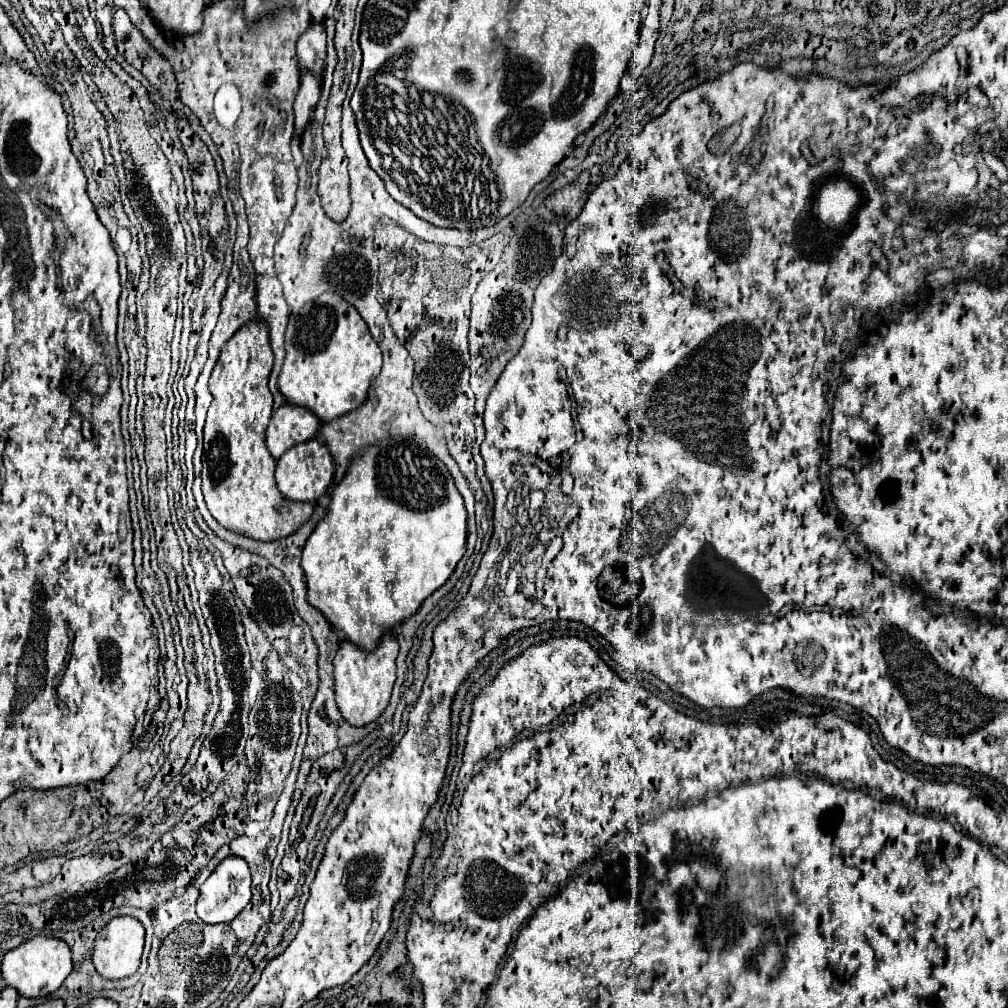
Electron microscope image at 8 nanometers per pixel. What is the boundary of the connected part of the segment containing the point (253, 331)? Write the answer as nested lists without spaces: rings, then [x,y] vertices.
[[[251,320],[223,346],[209,378],[213,402],[205,422],[203,442],[203,496],[215,520],[253,540],[279,540],[293,534],[311,514],[313,504],[291,502],[279,494],[273,480],[276,461],[265,446],[265,428],[273,414],[273,396],[267,388],[273,366],[267,326]]]

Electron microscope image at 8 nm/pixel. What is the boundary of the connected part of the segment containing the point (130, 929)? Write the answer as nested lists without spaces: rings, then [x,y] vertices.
[[[133,916],[111,918],[95,938],[93,964],[107,980],[131,976],[141,962],[145,928]]]

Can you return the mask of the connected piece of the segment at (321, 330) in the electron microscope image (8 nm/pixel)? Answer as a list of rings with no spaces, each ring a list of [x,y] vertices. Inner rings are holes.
[[[323,292],[315,302],[289,316],[285,330],[285,362],[279,390],[287,402],[311,410],[321,422],[331,422],[367,398],[367,390],[381,370],[381,350],[355,306],[339,294]]]

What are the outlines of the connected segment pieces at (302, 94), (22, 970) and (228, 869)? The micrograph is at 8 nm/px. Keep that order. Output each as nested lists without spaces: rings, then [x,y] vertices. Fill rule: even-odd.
[[[303,74],[301,76],[301,88],[295,98],[293,110],[295,110],[295,134],[303,134],[307,124],[311,122],[315,104],[321,96],[321,80],[313,74]]]
[[[35,936],[17,948],[9,950],[3,956],[3,980],[7,986],[15,986],[21,996],[27,998],[39,998],[55,992],[63,980],[71,974],[71,948],[57,938],[47,936]]]
[[[237,856],[225,858],[215,872],[205,880],[197,898],[197,916],[207,924],[231,922],[251,900],[251,872],[247,862]]]

